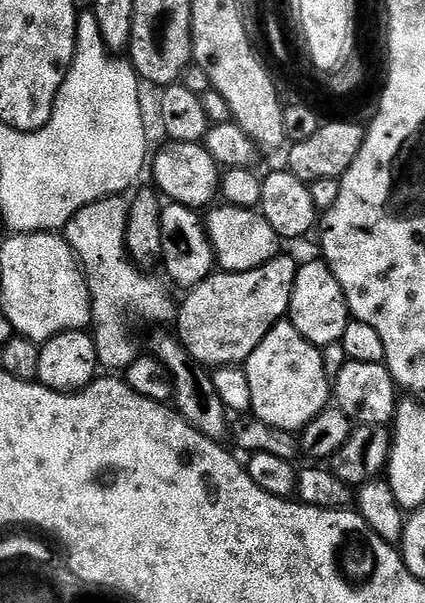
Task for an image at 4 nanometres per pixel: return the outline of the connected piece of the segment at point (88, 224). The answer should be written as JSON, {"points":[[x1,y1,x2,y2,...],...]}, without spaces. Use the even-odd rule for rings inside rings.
{"points":[[104,197,78,210,68,220,64,238,71,247,88,282,88,294,92,297,92,324,90,332,96,344,96,360,108,371,124,371,138,356,136,329,139,321,152,327,164,327,175,322,177,302,164,294,159,283,144,272,128,256,126,227,129,204,121,197]]}

